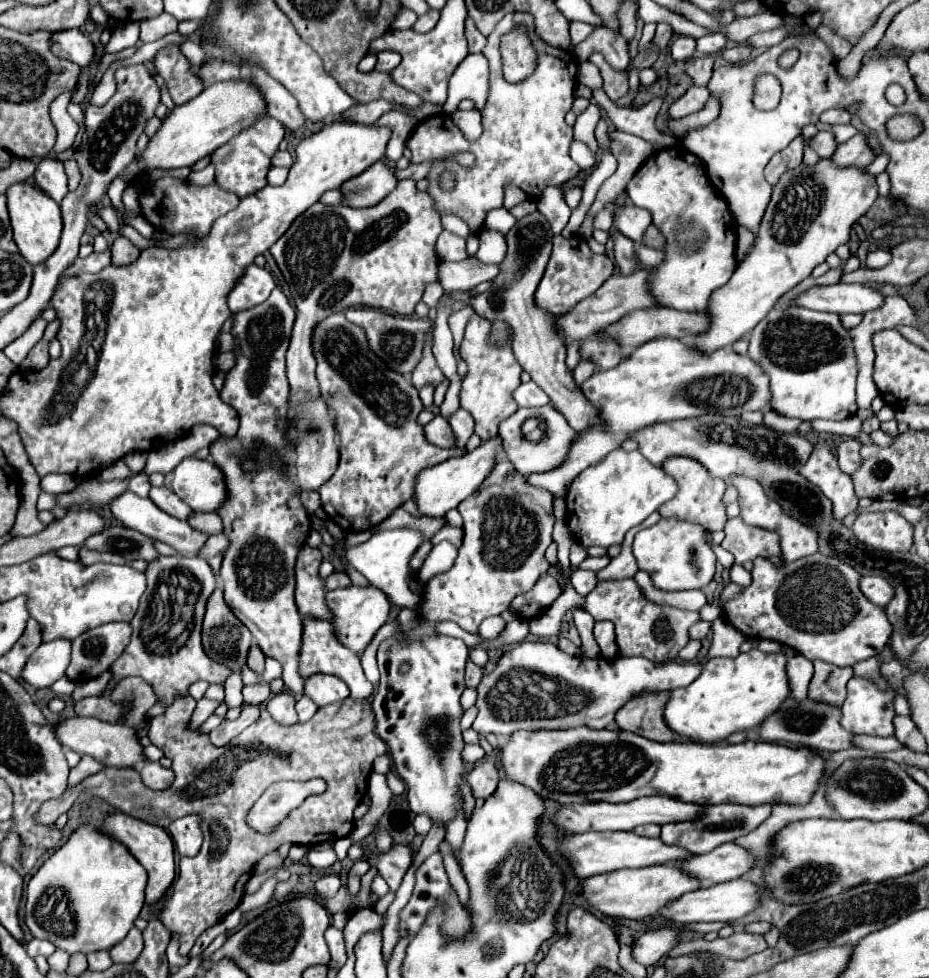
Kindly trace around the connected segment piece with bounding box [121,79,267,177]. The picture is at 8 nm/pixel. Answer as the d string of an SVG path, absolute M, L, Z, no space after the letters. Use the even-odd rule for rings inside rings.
M235 79L235 81L219 81L205 87L195 99L185 105L175 107L165 119L161 129L149 141L147 149L141 155L141 161L131 163L121 177L135 177L141 167L153 169L177 169L177 167L191 167L205 155L213 153L217 147L239 135L245 127L251 127L257 119L267 115L267 103L255 83L249 79Z

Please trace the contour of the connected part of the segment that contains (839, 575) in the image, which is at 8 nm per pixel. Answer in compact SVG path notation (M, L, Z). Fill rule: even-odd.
M817 551L793 563L783 561L777 567L771 559L757 557L751 575L751 585L723 607L727 621L749 639L773 639L797 649L811 661L821 659L849 667L879 655L891 637L893 627L885 609L865 599L859 589L861 573L843 559Z

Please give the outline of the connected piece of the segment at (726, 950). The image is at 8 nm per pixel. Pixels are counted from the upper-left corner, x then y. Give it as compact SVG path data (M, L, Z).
M739 931L739 933L733 933L731 937L727 939L715 939L711 943L707 941L699 941L695 939L695 947L697 949L707 949L715 955L721 955L721 957L727 957L727 959L745 959L753 953L759 953L767 947L763 935L751 935L751 933L745 933L745 931Z

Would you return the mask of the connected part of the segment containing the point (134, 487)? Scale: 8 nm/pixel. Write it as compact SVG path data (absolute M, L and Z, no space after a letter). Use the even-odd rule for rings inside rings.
M137 473L131 481L129 481L129 491L141 495L141 497L147 497L149 495L149 489L151 489L151 483L149 483L149 475L147 473Z

